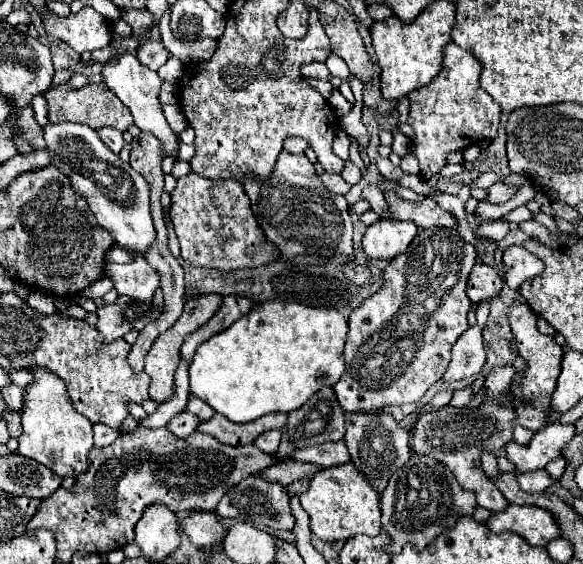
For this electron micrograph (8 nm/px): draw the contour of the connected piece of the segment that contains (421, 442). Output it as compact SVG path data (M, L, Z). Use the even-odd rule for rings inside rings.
M528 305L512 307L508 321L514 331L518 351L528 361L528 371L526 371L526 377L522 379L522 385L510 387L510 395L512 395L510 403L508 405L492 403L492 405L462 407L462 409L444 407L440 411L422 415L416 421L414 431L410 433L410 445L414 451L418 451L418 455L426 455L426 457L432 457L432 459L448 465L450 471L454 473L456 481L464 489L474 491L478 505L482 505L484 509L488 509L492 513L504 511L508 507L508 501L496 489L496 485L484 475L484 471L480 467L472 467L472 465L476 461L480 461L482 451L496 453L500 447L504 447L508 441L512 441L512 429L516 423L526 425L532 431L540 431L542 427L546 427L546 419L550 415L548 405L550 405L550 397L556 389L556 379L560 375L560 363L562 363L562 355L564 355L564 349L554 341L554 337L542 335L538 331L536 315L530 311Z

